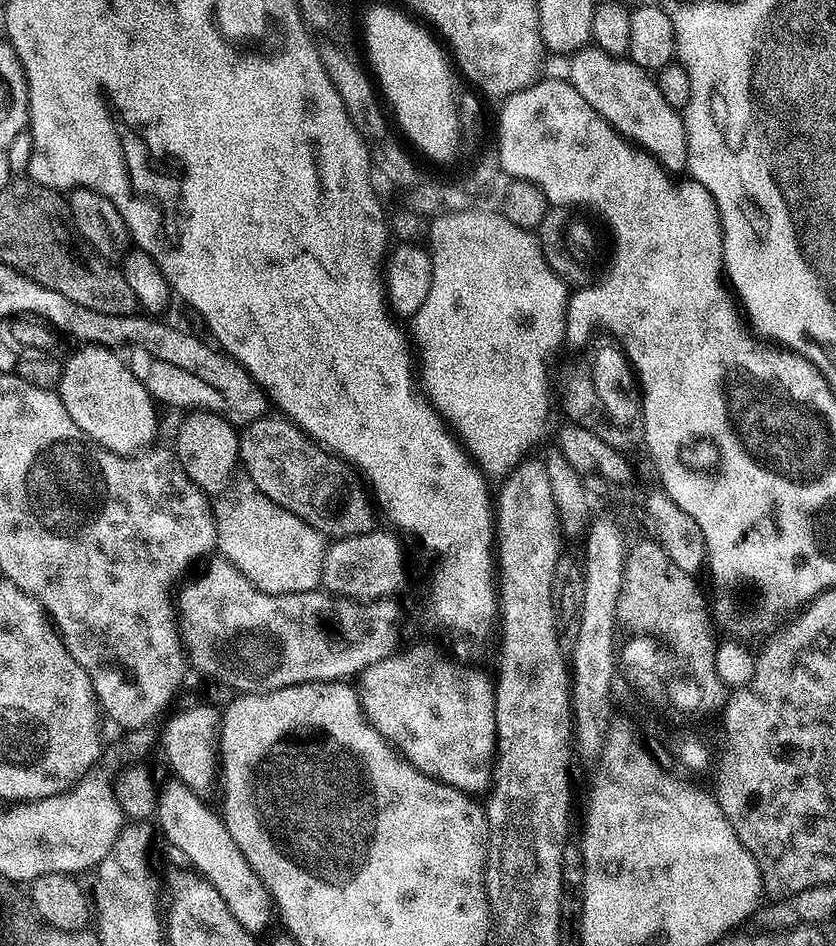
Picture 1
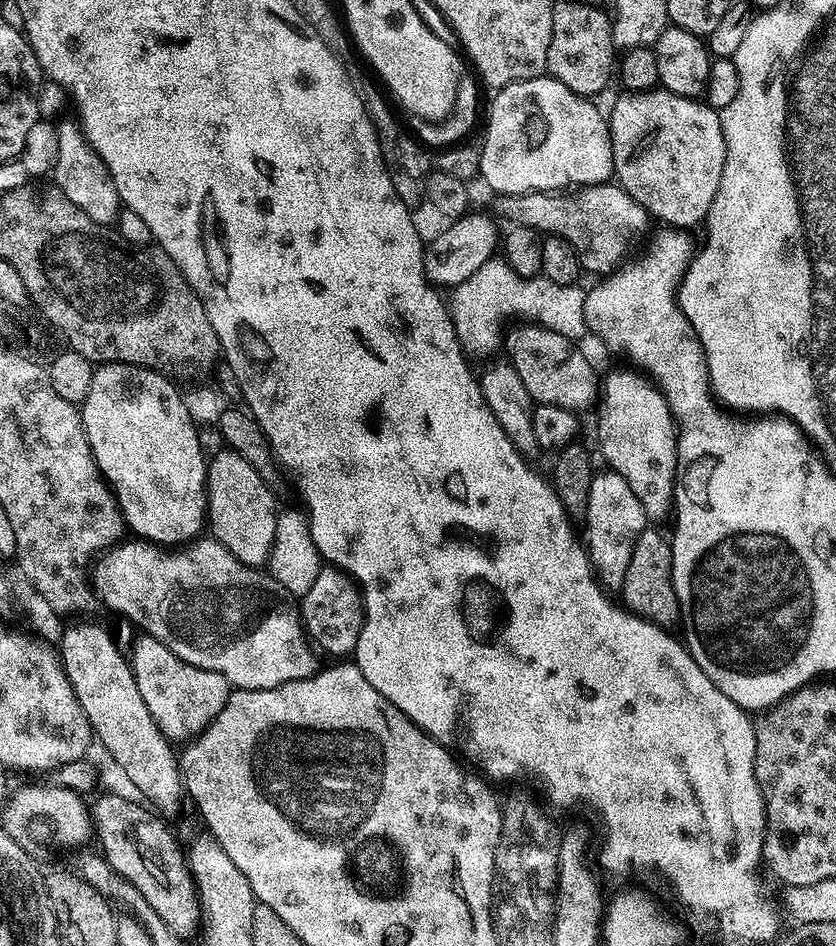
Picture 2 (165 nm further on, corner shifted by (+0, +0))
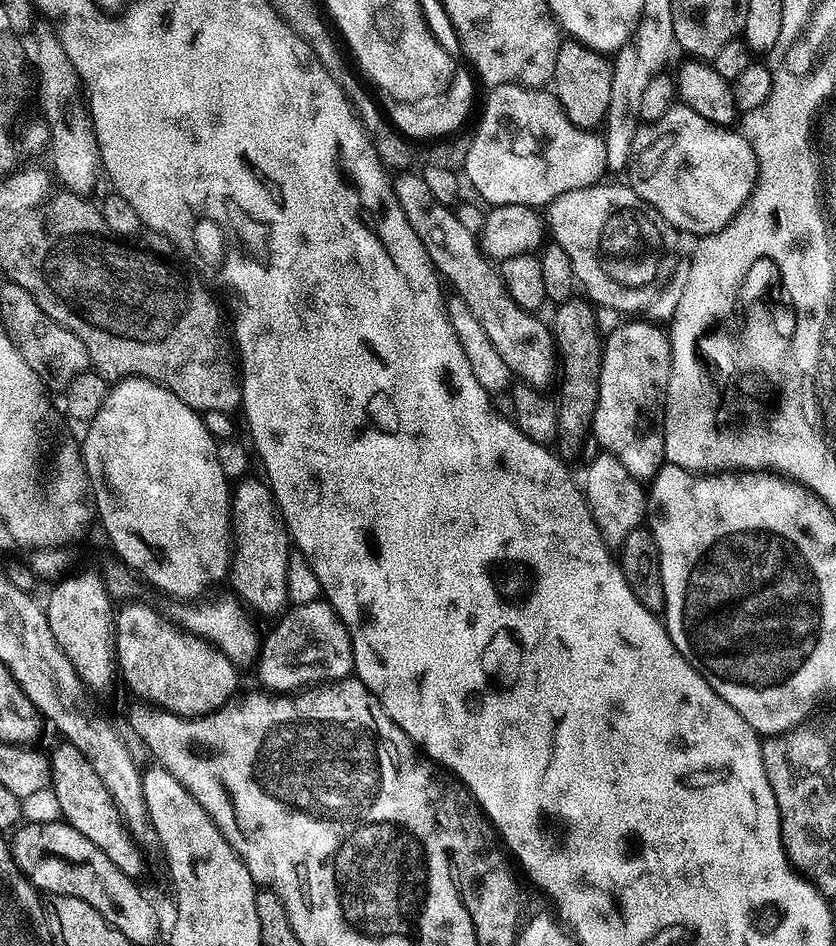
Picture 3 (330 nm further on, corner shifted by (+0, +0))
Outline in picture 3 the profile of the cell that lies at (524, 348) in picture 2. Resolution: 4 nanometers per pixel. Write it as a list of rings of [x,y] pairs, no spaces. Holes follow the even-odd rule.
[[[408,170],[397,171],[391,177],[392,189],[398,198],[398,206],[402,206],[402,214],[406,214],[406,222],[414,226],[414,234],[418,234],[422,246],[426,246],[426,254],[430,254],[437,273],[456,287],[455,295],[466,301],[470,312],[478,318],[496,350],[502,354],[513,377],[539,388],[548,386],[544,384],[551,380],[553,383],[558,372],[558,361],[551,327],[545,321],[543,324],[539,315],[525,311],[514,302],[514,298],[510,298],[499,267],[485,256],[478,236],[462,226],[453,209],[442,206],[442,202],[430,194],[430,186],[423,175],[419,171],[404,171]]]

